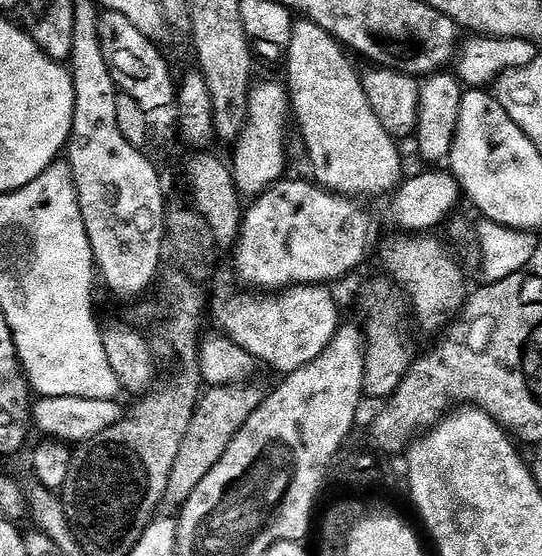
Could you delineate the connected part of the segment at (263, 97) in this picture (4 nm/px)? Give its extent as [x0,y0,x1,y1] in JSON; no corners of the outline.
[231,80,291,198]

